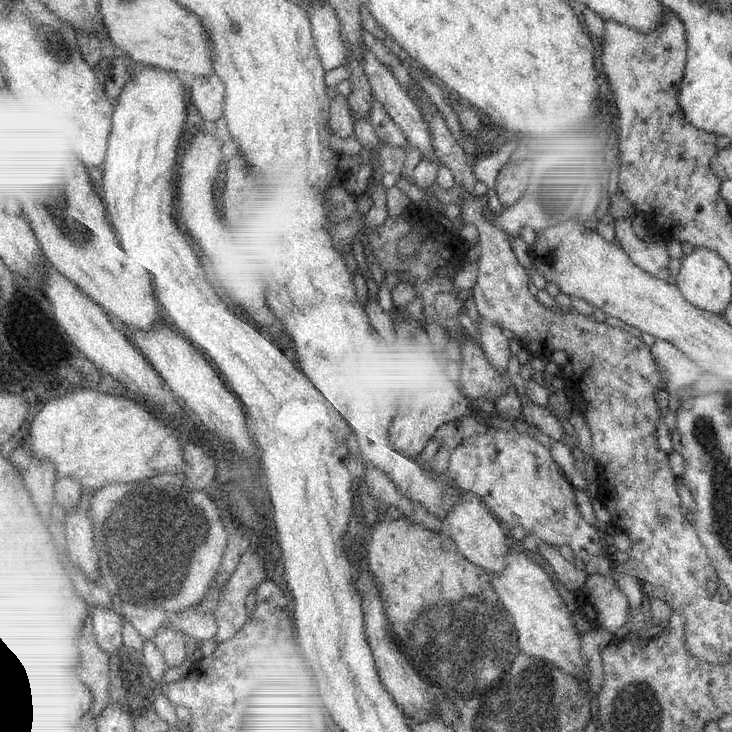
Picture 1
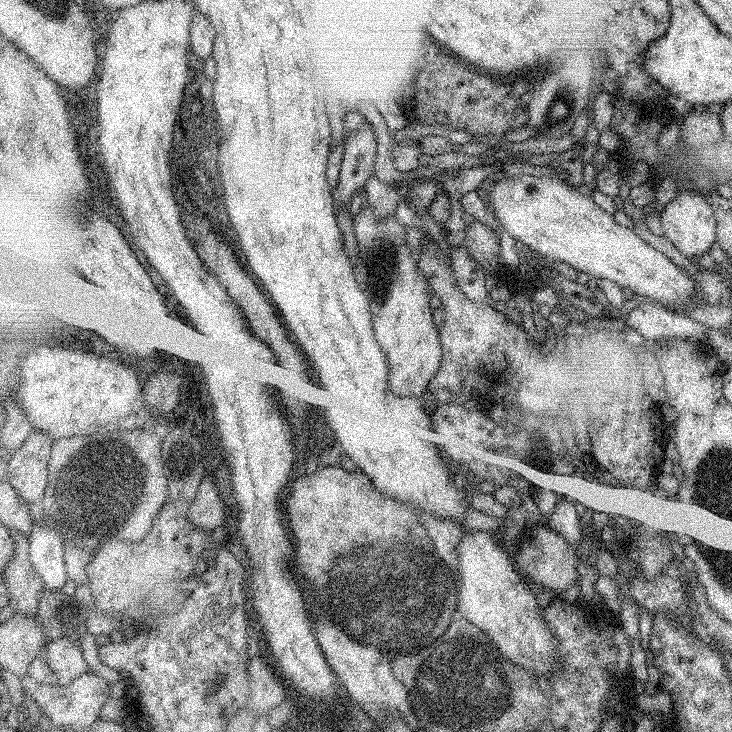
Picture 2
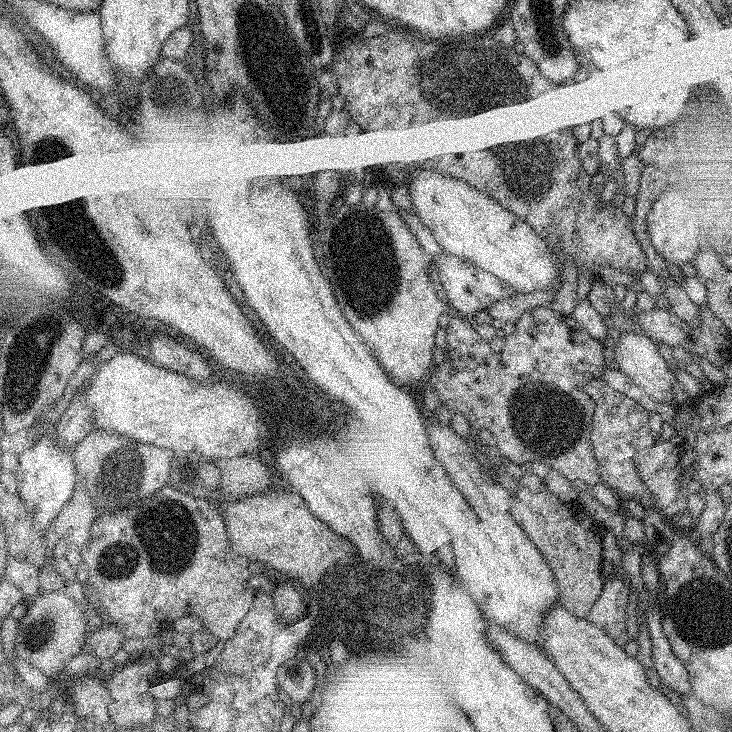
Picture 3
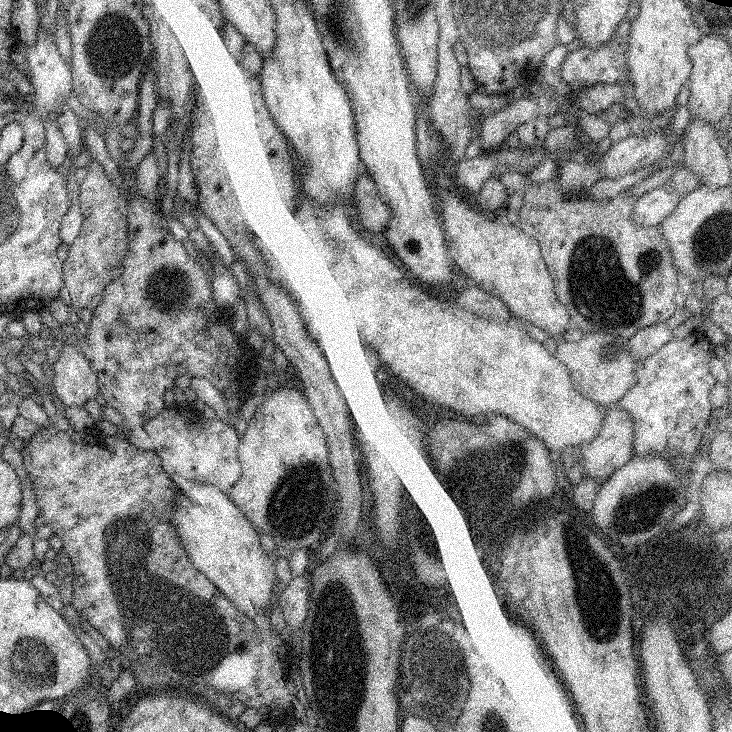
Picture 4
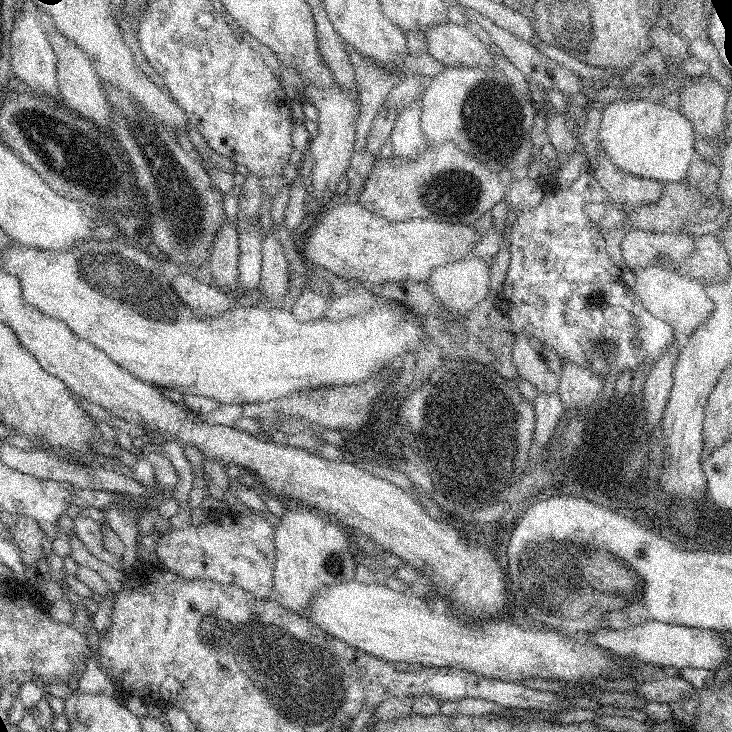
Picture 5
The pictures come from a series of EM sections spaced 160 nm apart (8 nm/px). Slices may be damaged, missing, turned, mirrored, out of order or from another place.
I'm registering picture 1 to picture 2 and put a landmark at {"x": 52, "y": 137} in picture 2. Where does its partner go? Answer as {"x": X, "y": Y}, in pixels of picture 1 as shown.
{"x": 66, "y": 192}

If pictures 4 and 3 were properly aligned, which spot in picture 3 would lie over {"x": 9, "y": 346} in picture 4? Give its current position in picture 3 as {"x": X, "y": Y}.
{"x": 697, "y": 354}

